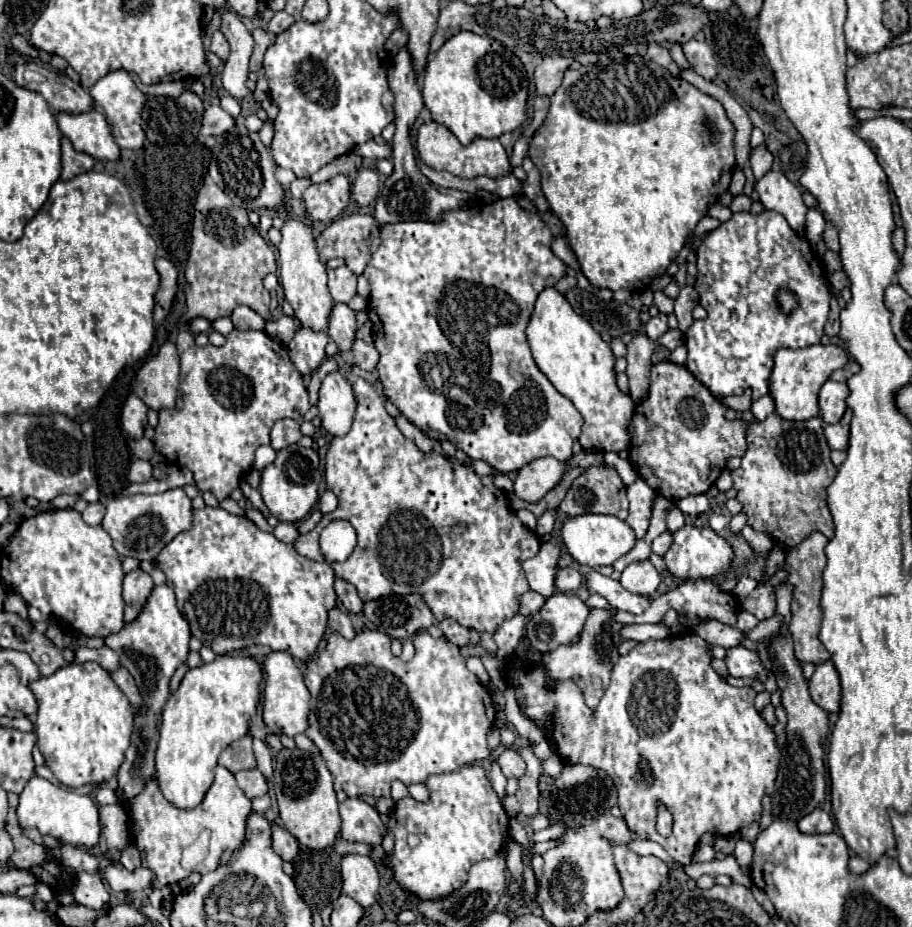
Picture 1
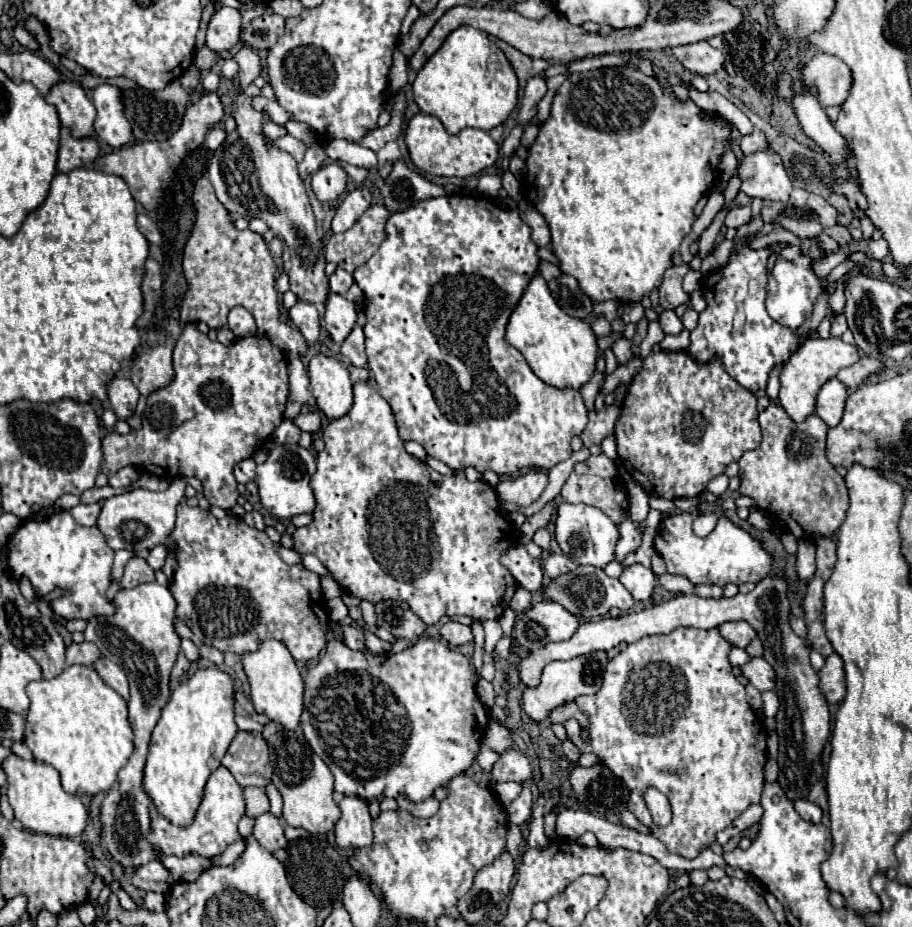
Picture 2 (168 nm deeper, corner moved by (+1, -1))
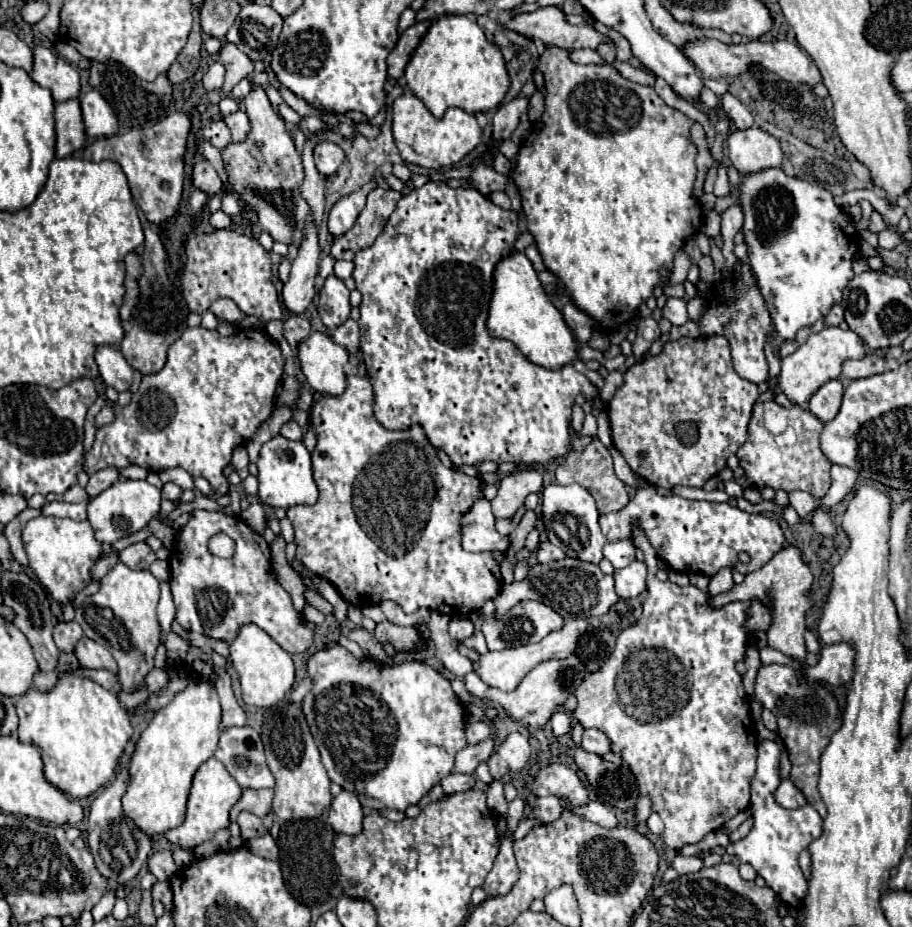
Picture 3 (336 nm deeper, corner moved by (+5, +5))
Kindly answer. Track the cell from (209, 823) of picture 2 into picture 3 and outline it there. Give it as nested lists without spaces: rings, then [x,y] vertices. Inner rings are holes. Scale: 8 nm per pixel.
[[[209,758],[195,772],[193,788],[191,788],[189,802],[187,802],[187,818],[185,818],[185,822],[181,826],[173,828],[173,830],[167,830],[163,834],[165,840],[169,844],[181,846],[185,850],[193,850],[199,844],[203,844],[207,840],[213,840],[217,830],[223,830],[223,828],[229,826],[229,810],[237,804],[239,798],[241,798],[241,786],[231,778],[227,768],[219,760]]]

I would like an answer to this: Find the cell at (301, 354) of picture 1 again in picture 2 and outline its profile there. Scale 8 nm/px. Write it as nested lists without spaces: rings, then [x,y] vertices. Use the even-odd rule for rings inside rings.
[[[297,298],[297,304],[289,308],[289,316],[295,322],[295,326],[301,330],[301,334],[305,336],[307,344],[313,346],[315,340],[319,338],[319,312],[315,304]]]

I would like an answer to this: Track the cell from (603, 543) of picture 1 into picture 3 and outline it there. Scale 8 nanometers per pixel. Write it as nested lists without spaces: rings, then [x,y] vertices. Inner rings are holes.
[[[549,484],[543,490],[543,524],[545,524],[549,542],[559,546],[569,558],[579,558],[593,564],[601,562],[603,558],[601,550],[607,538],[603,536],[601,526],[599,526],[599,512],[595,506],[595,498],[583,486]]]

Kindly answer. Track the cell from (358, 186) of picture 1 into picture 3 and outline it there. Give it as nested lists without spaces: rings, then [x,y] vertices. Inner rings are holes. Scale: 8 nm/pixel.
[[[373,182],[361,186],[357,192],[351,192],[335,202],[335,206],[329,212],[329,232],[333,236],[345,234],[355,224],[359,212],[365,206],[365,198],[371,190],[373,190]]]

